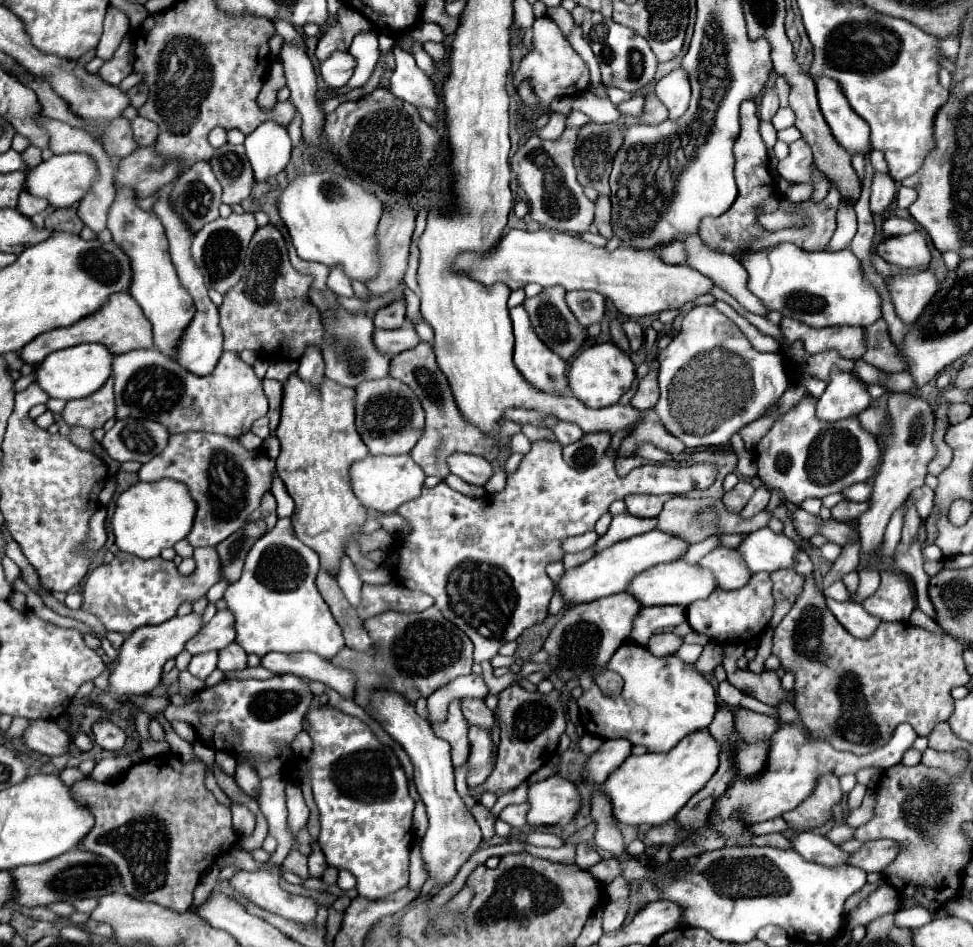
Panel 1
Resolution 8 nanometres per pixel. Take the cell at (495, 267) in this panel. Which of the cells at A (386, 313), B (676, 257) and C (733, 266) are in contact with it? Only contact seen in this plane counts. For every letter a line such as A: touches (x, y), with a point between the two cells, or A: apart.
A: apart
B: touches (667, 262)
C: touches (700, 272)

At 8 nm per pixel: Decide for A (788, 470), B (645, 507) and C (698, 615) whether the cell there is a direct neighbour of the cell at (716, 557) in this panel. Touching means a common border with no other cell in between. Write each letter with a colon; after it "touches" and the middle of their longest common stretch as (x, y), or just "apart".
A: apart
B: apart
C: touches (735, 588)

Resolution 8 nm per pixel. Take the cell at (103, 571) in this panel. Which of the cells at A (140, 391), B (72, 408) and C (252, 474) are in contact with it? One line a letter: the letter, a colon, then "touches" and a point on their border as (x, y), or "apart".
A: apart
B: apart
C: touches (205, 546)

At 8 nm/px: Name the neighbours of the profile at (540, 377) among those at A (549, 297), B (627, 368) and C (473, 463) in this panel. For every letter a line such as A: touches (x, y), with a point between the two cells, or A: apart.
A: touches (539, 338)
B: touches (567, 377)
C: apart

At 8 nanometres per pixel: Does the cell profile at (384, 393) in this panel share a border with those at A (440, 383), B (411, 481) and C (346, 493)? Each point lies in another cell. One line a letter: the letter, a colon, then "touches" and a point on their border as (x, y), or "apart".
A: touches (419, 403)
B: touches (388, 454)
C: touches (355, 424)

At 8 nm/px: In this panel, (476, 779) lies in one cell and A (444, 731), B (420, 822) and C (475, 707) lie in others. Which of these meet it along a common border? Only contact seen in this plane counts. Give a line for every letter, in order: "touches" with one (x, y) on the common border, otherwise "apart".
A: touches (468, 744)
B: apart
C: touches (480, 727)

